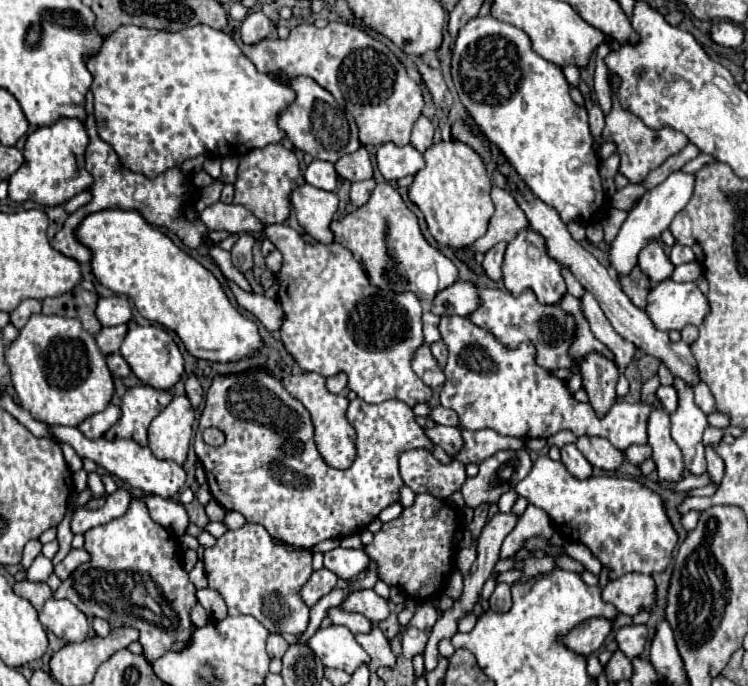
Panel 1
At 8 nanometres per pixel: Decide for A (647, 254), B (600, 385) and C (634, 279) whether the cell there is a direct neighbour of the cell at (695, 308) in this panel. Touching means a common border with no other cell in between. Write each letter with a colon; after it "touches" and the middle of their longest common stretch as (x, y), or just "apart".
A: touches (661, 280)
B: apart
C: touches (646, 296)

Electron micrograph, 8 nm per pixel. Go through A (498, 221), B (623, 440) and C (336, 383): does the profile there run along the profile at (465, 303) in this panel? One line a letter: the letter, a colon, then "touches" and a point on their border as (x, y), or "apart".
A: apart
B: touches (455, 314)
C: apart

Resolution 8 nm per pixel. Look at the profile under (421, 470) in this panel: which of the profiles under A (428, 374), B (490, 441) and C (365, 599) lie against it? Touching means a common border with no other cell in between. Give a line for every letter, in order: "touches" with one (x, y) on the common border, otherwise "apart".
A: apart
B: touches (460, 461)
C: apart

